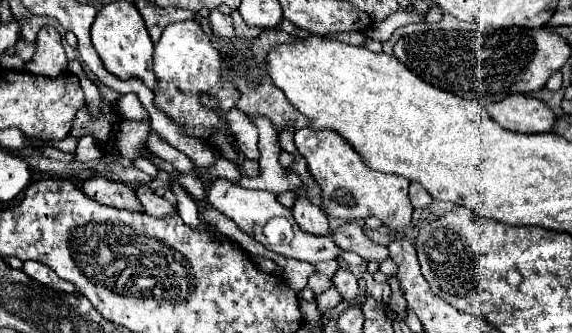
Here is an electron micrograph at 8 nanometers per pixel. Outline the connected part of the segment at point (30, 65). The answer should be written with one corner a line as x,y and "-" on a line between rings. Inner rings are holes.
43,27
35,39
35,53
25,63
25,71
43,75
43,77
59,77
67,69
67,57
61,45
61,35
53,27

